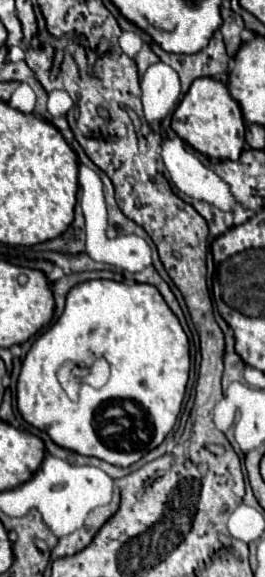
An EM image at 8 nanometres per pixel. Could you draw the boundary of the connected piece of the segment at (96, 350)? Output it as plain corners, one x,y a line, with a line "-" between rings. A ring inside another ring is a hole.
93,279
87,280
87,282
81,282
77,286
73,286
66,297
65,308
63,314
59,316
59,320
49,328
45,330
35,342
33,346
29,348
25,360
23,360
23,366
21,366
21,374
19,374
19,380
17,380
17,408
21,412
21,416
25,418
25,422
29,422
31,426
39,428
39,430
45,430
49,434
49,438
61,446
61,448
67,448
67,450
73,450
77,454
83,454
83,456
95,456
95,458
101,458
113,466
131,466
133,462
137,462
139,458
143,458
149,450
157,448
163,438
173,430
175,426
175,420
177,420
177,414
181,410
181,402
183,402
183,396
185,396
185,386
187,386
187,376
189,376
189,340
187,340
187,334
183,332
177,316
169,310
169,306
165,304
163,296
159,294
159,290
155,290
155,286
151,284
125,284
125,282
117,282
115,280
107,279
-
95,356
101,356
109,362
111,366
111,378
107,380
107,384
103,388
91,388
87,382
81,382
81,388
79,388
79,400
77,402
71,402
65,394
65,390
61,388
59,380
57,380
57,370
61,364
65,364
67,360
73,360
73,362
85,362
85,364
91,364
95,360

